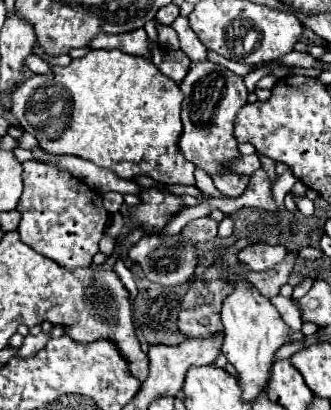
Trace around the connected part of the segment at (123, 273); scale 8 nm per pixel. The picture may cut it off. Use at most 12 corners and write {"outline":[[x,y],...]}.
{"outline":[[122,259],[115,264],[117,273],[130,294],[133,304],[138,288],[131,271]]}

